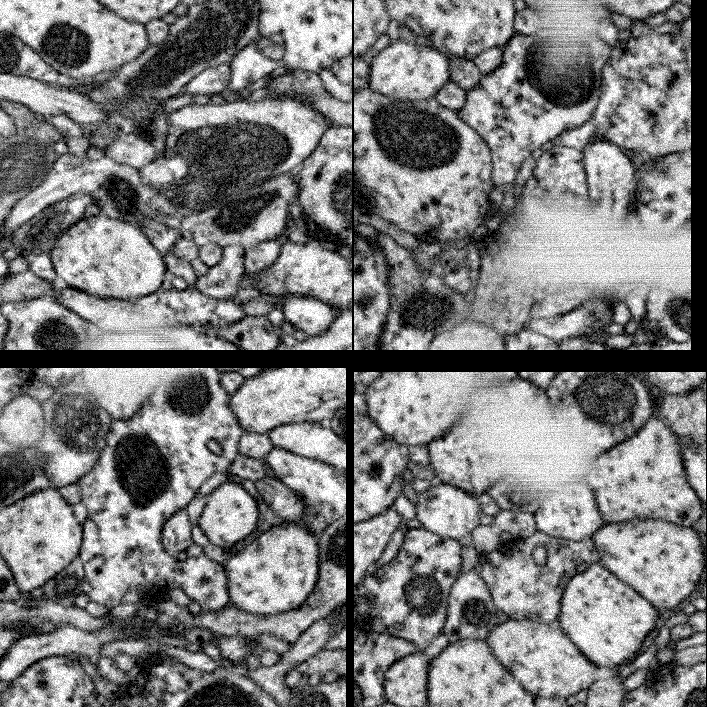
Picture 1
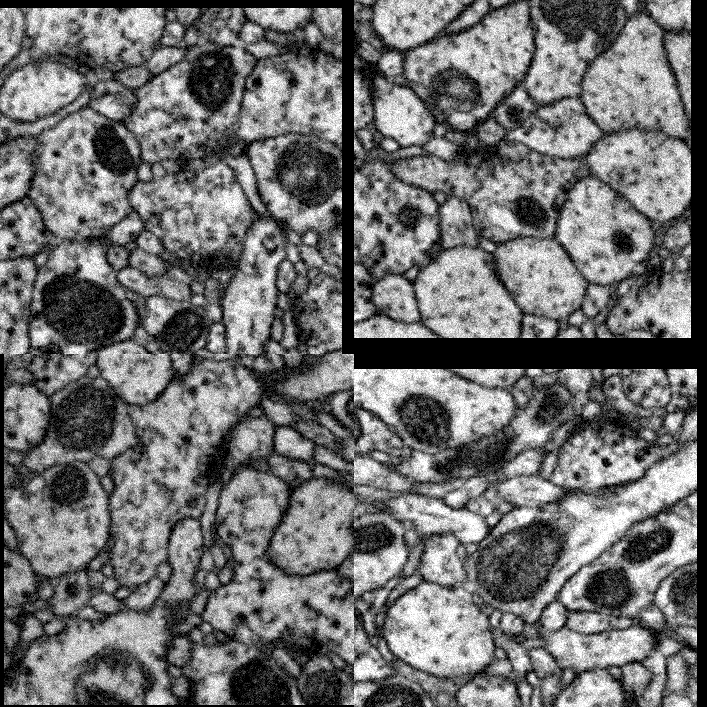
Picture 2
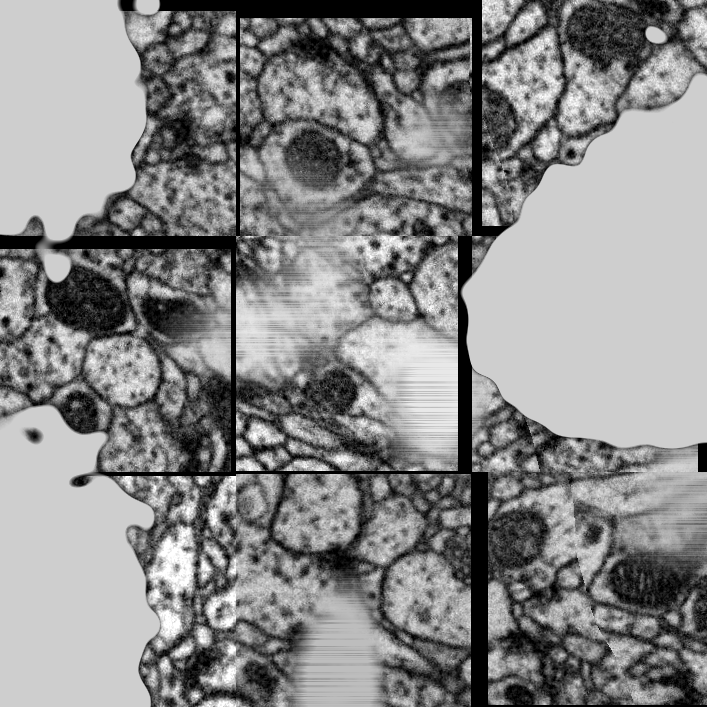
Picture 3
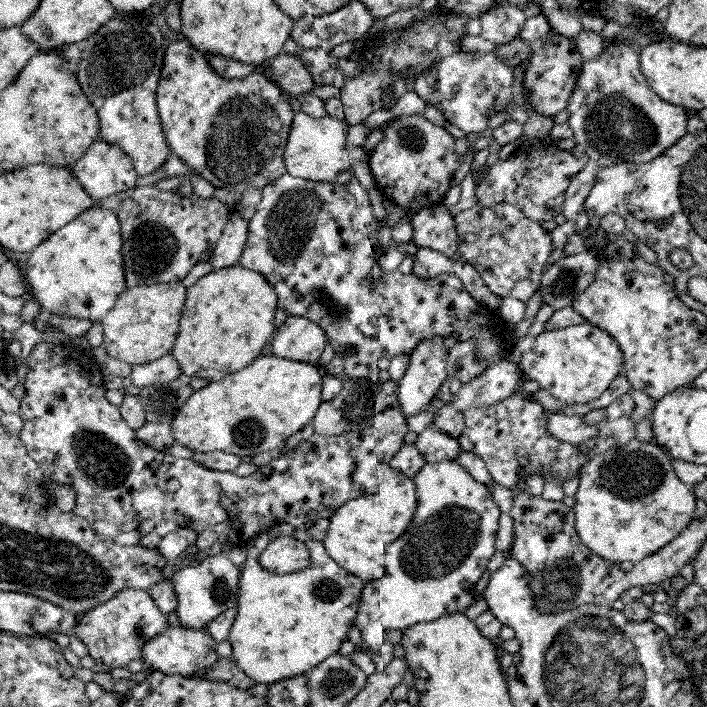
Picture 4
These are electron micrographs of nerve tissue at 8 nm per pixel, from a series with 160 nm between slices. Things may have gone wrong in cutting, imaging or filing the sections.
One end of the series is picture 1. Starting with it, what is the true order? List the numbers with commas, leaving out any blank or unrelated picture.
1, 2, 3, 4

